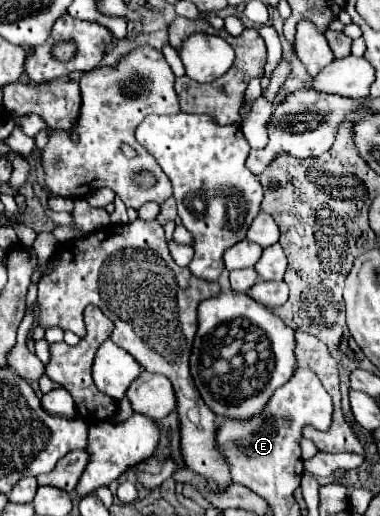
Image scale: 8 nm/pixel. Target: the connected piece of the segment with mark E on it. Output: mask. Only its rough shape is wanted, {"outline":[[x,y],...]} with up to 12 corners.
{"outline":[[310,370],[262,414],[224,418],[232,482],[300,486],[302,428],[328,430],[332,398]]}

